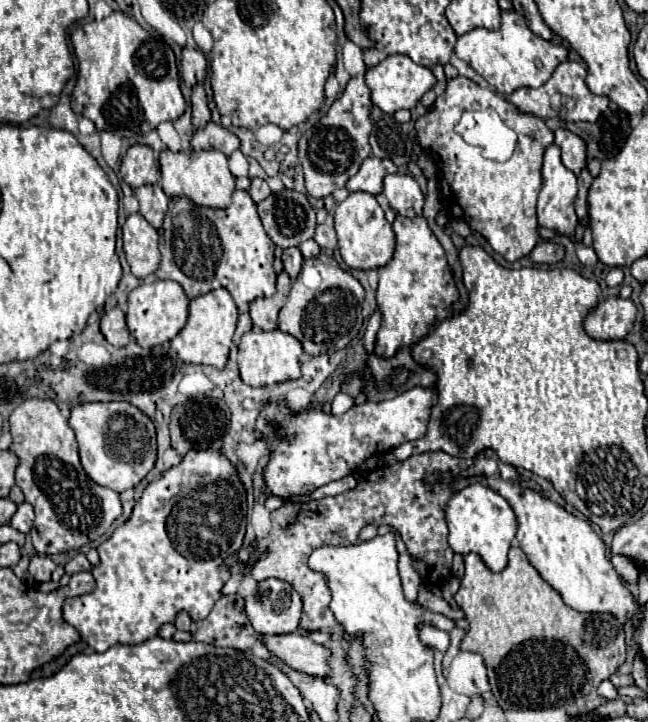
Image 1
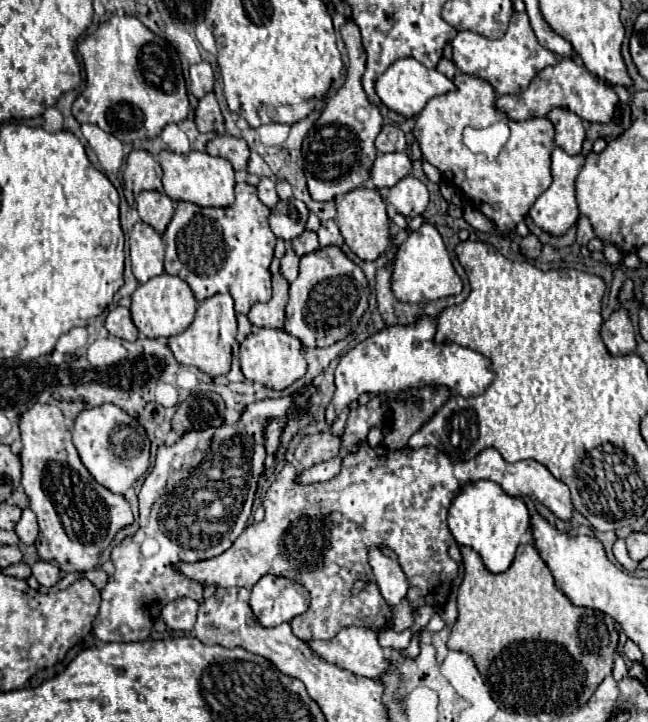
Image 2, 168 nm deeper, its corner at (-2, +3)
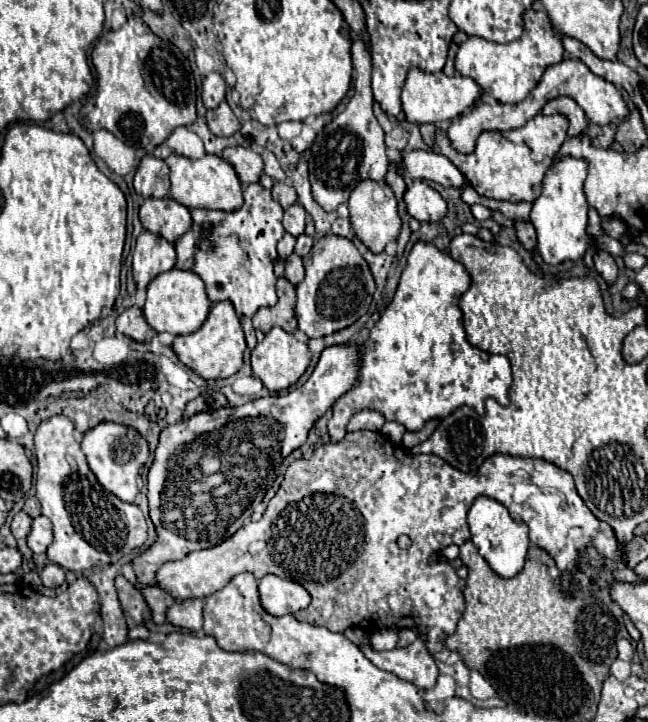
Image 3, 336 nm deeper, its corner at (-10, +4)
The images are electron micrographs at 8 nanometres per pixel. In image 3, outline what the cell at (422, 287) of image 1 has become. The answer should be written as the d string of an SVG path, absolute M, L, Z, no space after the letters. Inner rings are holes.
M416 242L412 246L398 282L398 290L392 302L382 312L380 320L374 324L370 338L364 342L364 356L360 358L362 374L358 376L358 384L332 406L332 418L328 420L328 434L332 442L340 442L346 436L346 426L352 414L360 410L376 410L386 420L400 422L408 432L416 432L422 430L428 420L444 418L460 406L470 406L482 416L486 398L494 398L500 406L510 404L510 360L502 354L488 354L472 346L466 340L464 328L460 328L462 312L458 308L458 302L468 286L470 276L460 262L452 260L448 254L442 254L432 244Z

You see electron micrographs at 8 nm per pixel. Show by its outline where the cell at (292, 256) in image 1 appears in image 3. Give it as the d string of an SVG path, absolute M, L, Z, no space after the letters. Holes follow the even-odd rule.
M292 254L288 260L286 260L286 270L284 270L284 278L288 282L292 282L294 286L298 286L302 280L304 280L304 266L302 266L302 258Z

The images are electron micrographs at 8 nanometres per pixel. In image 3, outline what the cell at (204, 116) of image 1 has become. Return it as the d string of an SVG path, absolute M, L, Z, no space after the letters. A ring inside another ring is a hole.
M222 102L216 110L208 110L206 120L216 136L232 136L240 130L240 120L234 116L226 102Z

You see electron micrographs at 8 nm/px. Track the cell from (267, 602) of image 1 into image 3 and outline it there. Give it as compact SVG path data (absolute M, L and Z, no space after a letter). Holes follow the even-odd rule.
M268 574L260 580L258 592L260 592L264 610L272 616L294 614L310 604L310 596L304 586L300 586L292 580L272 576L272 574Z

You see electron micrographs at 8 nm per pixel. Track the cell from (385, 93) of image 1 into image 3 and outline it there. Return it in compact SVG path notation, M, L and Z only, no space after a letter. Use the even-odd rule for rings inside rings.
M412 68L402 88L402 110L406 112L408 122L446 124L448 120L454 120L456 116L472 108L480 100L480 96L482 96L482 88L472 78L460 76L460 74L450 78L444 72L428 74L428 72L420 72L418 68Z

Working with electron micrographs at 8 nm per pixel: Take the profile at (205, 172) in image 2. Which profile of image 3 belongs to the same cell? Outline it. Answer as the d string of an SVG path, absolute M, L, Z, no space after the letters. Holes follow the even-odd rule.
M170 154L166 158L166 164L170 168L170 196L184 204L186 208L208 208L208 210L222 210L222 212L234 212L242 206L242 186L236 176L236 170L220 156L206 154L200 160L192 160L180 154Z

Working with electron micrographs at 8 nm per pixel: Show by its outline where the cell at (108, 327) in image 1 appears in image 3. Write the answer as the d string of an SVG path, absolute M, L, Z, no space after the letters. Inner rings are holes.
M136 306L124 310L116 318L116 328L118 328L118 332L122 332L124 336L128 336L128 338L132 338L136 342L150 342L152 336L154 336L154 330L144 320L142 310L136 308Z

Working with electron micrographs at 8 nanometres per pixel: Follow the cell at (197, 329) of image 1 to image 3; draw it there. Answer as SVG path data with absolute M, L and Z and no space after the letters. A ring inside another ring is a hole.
M214 302L206 322L188 336L176 336L172 350L176 352L182 364L186 364L194 374L198 374L204 380L228 378L236 374L242 368L246 340L244 340L240 320L232 308L232 302Z

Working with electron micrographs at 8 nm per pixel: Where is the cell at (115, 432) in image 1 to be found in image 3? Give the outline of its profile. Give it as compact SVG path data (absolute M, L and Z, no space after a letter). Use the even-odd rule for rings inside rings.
M98 424L96 428L88 430L82 438L82 452L88 460L90 470L98 478L104 490L112 492L124 502L134 502L138 490L138 478L140 478L140 468L148 460L148 444L146 440L128 426L122 424Z

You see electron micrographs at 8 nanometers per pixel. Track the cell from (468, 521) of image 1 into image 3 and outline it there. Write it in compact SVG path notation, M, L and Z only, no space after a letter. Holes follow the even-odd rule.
M478 496L468 512L468 526L474 546L478 546L478 552L498 576L512 578L522 570L528 552L528 530L524 524L512 520L508 510L500 502L488 496Z

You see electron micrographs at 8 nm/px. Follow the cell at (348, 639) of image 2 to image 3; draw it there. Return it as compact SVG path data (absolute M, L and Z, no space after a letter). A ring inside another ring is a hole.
M422 638L412 642L408 648L394 648L394 650L386 650L386 652L376 652L366 642L364 656L372 664L376 664L380 670L392 672L400 680L410 682L422 690L434 688L434 684L436 684L438 668L436 668L434 658L426 650Z

